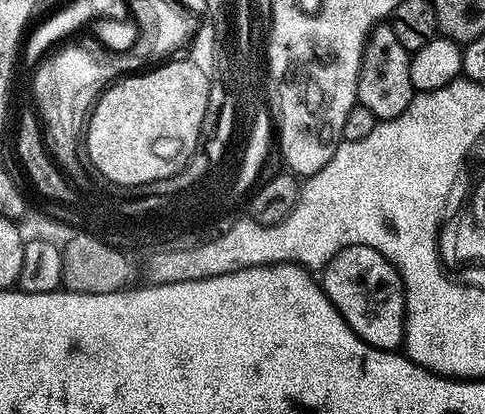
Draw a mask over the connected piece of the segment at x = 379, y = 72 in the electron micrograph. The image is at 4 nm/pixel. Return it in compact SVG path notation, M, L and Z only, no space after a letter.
M378 25L369 32L365 48L361 51L361 68L357 78L357 102L360 106L371 109L377 120L394 119L411 105L414 97L411 85L409 61L411 53L403 49L399 37L395 37L392 25Z

